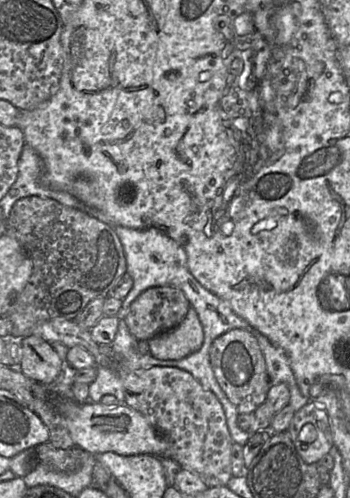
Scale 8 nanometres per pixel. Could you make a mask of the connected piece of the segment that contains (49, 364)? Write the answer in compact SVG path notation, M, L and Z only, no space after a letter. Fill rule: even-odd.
M35 335L21 338L20 343L22 359L17 368L35 382L51 384L63 367L57 352L50 343Z

